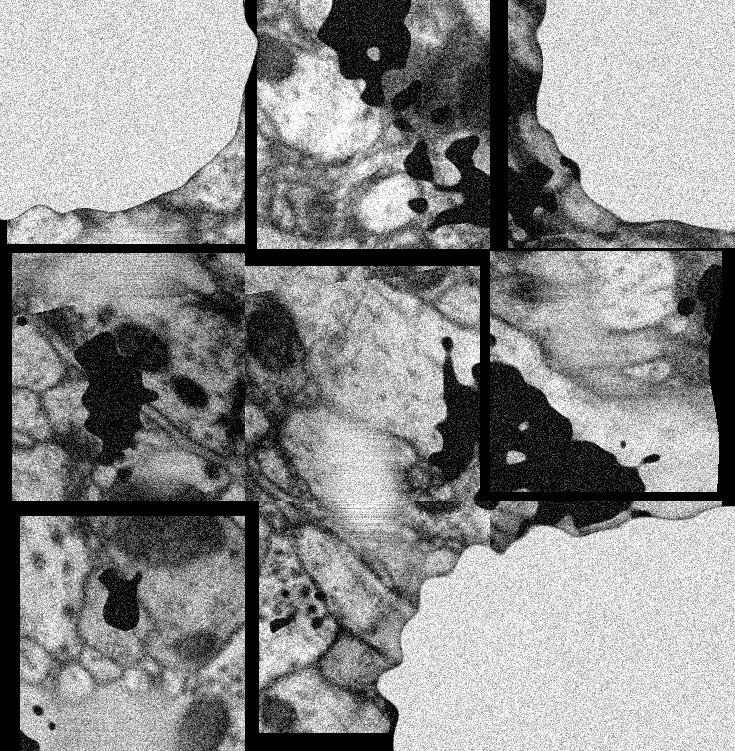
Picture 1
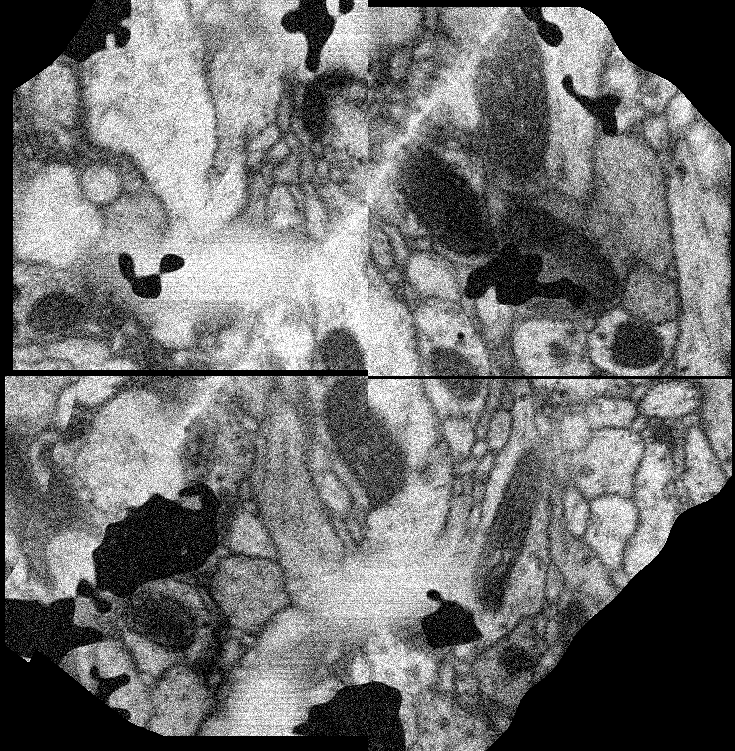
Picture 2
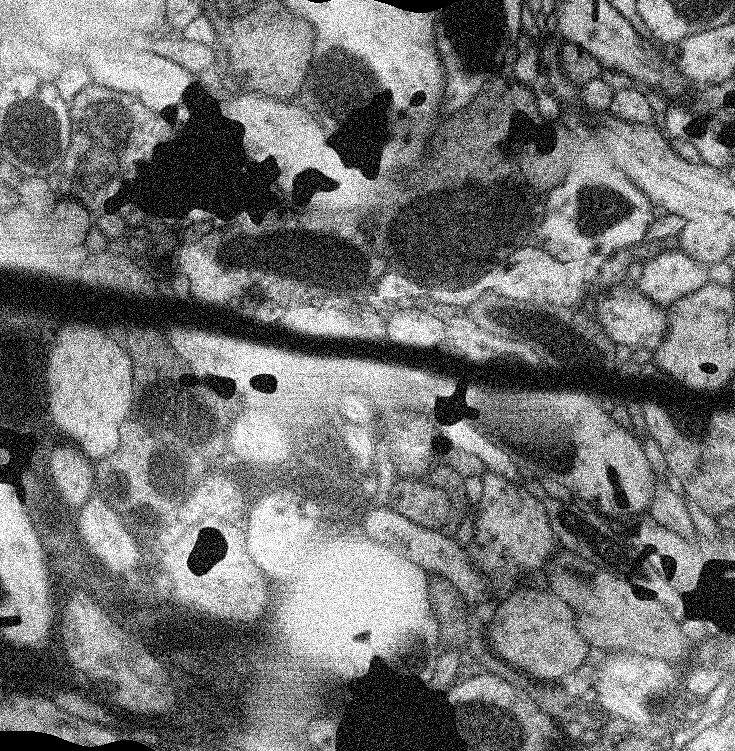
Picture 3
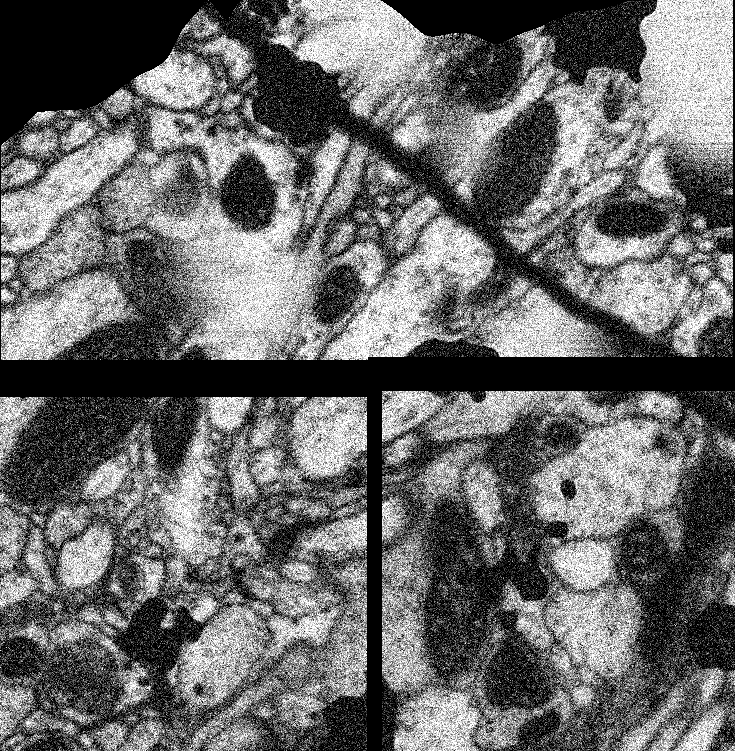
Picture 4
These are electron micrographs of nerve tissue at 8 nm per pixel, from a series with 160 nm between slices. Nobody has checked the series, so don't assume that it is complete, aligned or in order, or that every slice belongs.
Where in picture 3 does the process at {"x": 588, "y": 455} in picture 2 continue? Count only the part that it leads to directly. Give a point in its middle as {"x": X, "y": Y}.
{"x": 705, "y": 338}

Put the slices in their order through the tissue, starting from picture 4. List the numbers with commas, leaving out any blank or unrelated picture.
4, 2, 3, 1

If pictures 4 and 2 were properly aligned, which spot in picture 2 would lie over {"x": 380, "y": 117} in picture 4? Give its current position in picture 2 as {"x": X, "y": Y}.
{"x": 557, "y": 548}

